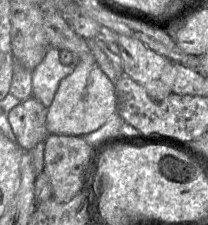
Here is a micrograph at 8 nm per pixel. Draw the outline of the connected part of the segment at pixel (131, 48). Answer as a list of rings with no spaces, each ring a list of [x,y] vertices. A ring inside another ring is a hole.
[[[119,34],[117,44],[123,72],[144,87],[153,100],[162,101],[172,93],[176,79],[174,62],[133,37]]]

